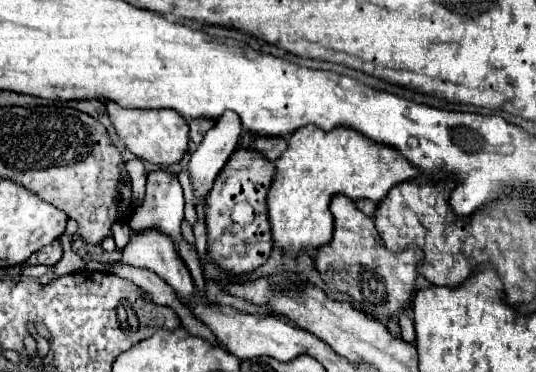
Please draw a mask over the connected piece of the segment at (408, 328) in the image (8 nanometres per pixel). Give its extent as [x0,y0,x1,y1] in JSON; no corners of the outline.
[400,316,414,342]

